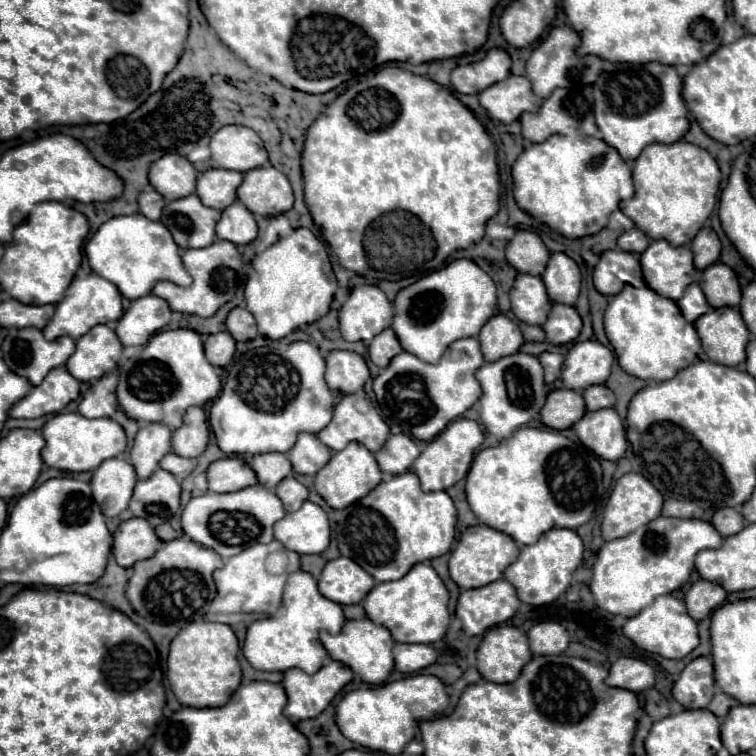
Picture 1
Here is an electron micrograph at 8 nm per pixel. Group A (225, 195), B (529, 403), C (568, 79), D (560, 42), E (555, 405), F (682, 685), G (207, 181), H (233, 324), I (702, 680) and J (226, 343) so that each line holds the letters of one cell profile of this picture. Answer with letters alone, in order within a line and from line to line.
A G
B
C D
E
F I
H
J

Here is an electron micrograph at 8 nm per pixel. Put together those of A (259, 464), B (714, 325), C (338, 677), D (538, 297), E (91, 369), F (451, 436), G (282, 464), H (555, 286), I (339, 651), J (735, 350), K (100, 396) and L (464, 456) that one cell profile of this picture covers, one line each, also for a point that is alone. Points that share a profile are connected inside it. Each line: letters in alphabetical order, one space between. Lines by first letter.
A G
B J
C
D
E
F L
H
I
K

